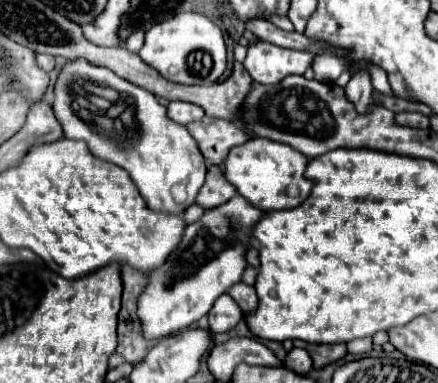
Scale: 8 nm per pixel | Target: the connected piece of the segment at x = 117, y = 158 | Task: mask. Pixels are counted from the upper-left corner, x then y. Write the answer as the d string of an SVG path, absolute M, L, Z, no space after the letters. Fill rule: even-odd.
M68 61L60 71L54 95L56 101L52 107L62 123L64 135L68 139L86 141L92 155L128 171L152 211L180 215L194 203L208 171L206 161L188 129L170 123L170 119L166 119L166 107L162 107L150 91L124 83L124 79L106 71L106 67L94 67L86 61ZM178 183L182 183L188 193L184 203L176 203L170 191Z

